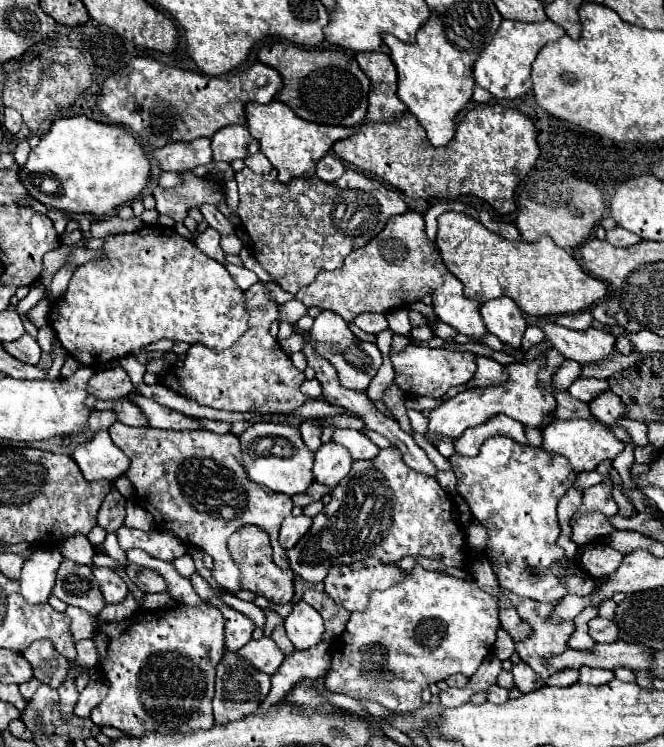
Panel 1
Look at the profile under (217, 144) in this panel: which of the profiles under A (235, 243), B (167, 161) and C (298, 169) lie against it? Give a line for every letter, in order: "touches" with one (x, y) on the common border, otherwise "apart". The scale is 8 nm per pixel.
A: apart
B: touches (211, 149)
C: touches (253, 136)

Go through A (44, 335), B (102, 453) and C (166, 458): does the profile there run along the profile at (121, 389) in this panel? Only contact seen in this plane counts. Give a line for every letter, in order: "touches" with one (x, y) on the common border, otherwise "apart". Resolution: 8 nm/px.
A: apart
B: apart
C: apart

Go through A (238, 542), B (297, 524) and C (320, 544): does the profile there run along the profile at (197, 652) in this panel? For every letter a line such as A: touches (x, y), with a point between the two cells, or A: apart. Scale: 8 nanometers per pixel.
A: apart
B: apart
C: apart

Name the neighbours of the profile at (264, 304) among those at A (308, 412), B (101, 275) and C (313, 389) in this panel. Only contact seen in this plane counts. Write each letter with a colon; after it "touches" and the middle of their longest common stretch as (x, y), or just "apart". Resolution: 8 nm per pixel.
A: touches (299, 407)
B: touches (240, 335)
C: touches (301, 391)

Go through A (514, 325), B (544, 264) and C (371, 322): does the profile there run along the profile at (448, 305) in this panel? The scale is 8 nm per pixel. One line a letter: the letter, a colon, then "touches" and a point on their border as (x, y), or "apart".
A: touches (481, 318)
B: touches (463, 287)
C: apart

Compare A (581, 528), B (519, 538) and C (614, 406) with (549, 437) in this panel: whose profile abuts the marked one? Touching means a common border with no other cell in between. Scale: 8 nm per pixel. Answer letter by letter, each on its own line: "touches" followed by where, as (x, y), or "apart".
A: apart
B: touches (568, 466)
C: touches (600, 421)

